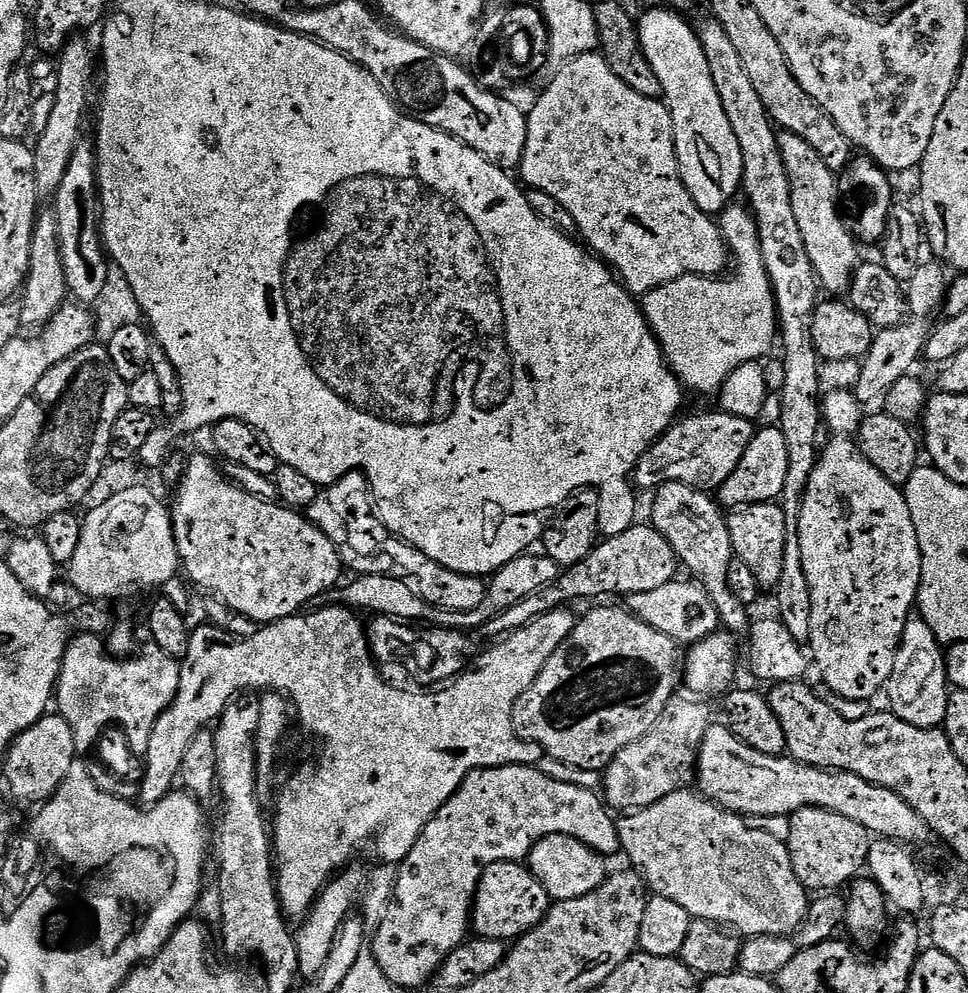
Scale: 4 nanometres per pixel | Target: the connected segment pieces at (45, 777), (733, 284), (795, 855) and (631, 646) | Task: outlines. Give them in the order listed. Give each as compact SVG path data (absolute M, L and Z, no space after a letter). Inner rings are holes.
M46 714L18 736L5 755L4 765L18 796L43 798L46 802L65 780L64 772L68 766L77 763L78 753L75 734L68 720L59 714Z
M736 205L727 206L718 218L721 233L728 228L752 228L752 236L748 236L748 232L732 232L732 236L723 236L735 264L737 261L736 273L729 280L710 276L683 276L669 284L660 284L642 300L644 316L652 327L660 349L664 351L664 359L685 389L691 391L693 388L696 392L719 393L731 372L751 360L763 361L769 355L767 352L771 350L772 343L775 345L778 340L776 299L772 297L772 283L766 274L757 224L748 224L751 211L745 205Z
M804 807L790 816L791 832L787 842L791 854L791 862L798 879L803 882L810 892L834 892L838 887L851 883L867 865L869 850L872 843L872 835L858 822L845 818L836 811L828 811L825 808Z
M627 607L620 608L592 608L585 616L581 615L576 621L574 630L554 650L550 662L538 674L534 686L522 694L522 698L516 703L516 709L512 712L512 721L516 727L516 735L521 736L523 740L529 740L530 743L536 744L543 748L545 753L551 759L558 762L570 762L570 766L582 766L582 770L604 770L607 769L608 763L615 758L618 750L626 750L630 742L638 742L662 718L662 710L666 710L668 703L672 701L673 696L677 695L676 680L678 684L678 669L682 664L682 648L676 641L666 638L662 630L654 630L654 626L646 626L634 613L628 611Z

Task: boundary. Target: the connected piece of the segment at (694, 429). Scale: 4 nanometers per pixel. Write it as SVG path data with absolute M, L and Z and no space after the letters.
M723 410L681 417L648 448L633 472L639 489L655 491L663 484L686 484L700 491L714 492L737 469L750 444L756 426L753 421Z

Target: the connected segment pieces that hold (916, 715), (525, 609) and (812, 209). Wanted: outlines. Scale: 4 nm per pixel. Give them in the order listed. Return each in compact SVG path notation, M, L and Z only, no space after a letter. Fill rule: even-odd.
M910 618L906 622L894 658L894 670L886 685L886 693L892 699L890 710L902 718L902 722L910 722L910 726L919 728L939 728L943 725L950 695L944 654L942 641L936 637L927 620Z
M644 524L638 525L637 528L628 528L625 532L617 531L601 539L592 552L586 558L582 558L582 562L563 569L560 576L549 585L535 590L534 594L527 595L522 602L510 606L504 613L494 617L486 627L487 634L492 635L492 638L503 638L530 626L530 622L534 622L550 610L575 605L575 600L584 600L587 596L627 598L634 594L642 594L642 590L666 586L666 582L677 579L678 561L670 542L662 538L657 528Z
M781 131L778 137L782 162L790 184L794 218L798 218L798 230L802 230L802 242L806 246L806 254L810 254L819 287L823 291L825 288L828 294L847 293L858 263L858 241L848 227L841 209L840 212L836 209L837 177L828 169L826 162L822 162L822 158L818 158L818 154L814 154L806 142L802 142L802 138L785 131Z

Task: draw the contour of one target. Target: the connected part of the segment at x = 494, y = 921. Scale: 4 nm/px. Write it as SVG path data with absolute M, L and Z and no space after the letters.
M520 862L492 863L484 871L482 879L474 901L478 916L480 912L480 936L512 942L544 921L550 897L527 865Z

